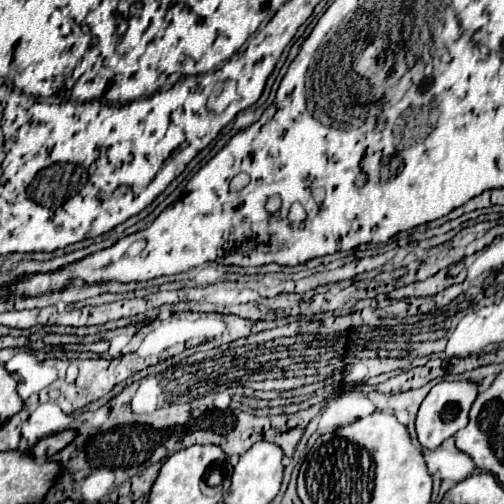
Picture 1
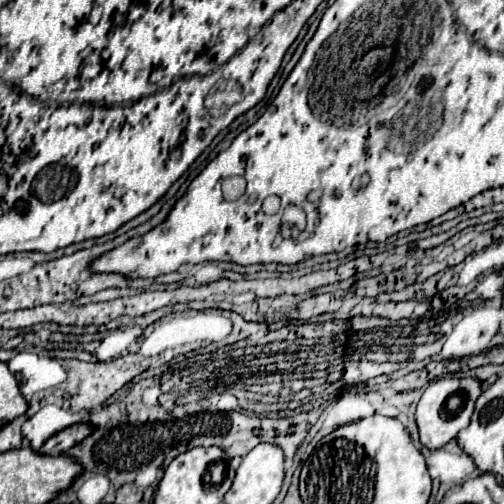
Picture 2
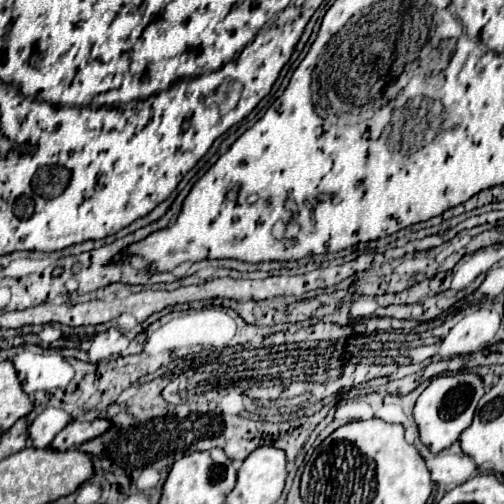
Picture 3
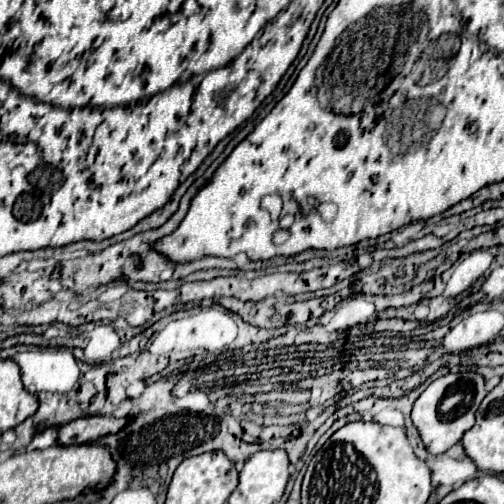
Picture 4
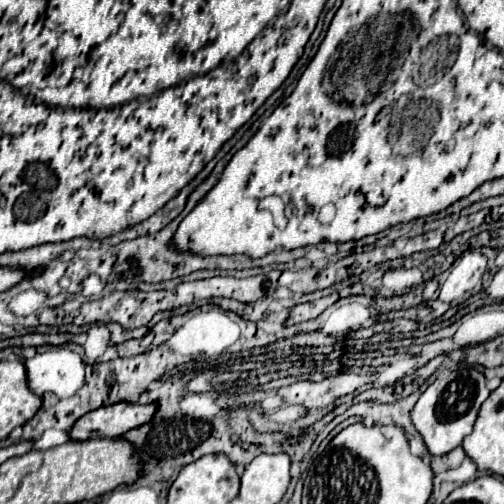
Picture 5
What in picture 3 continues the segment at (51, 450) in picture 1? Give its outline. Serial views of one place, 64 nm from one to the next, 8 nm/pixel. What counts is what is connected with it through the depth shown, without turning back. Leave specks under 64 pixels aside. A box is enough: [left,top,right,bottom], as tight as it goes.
[52,418,112,450]

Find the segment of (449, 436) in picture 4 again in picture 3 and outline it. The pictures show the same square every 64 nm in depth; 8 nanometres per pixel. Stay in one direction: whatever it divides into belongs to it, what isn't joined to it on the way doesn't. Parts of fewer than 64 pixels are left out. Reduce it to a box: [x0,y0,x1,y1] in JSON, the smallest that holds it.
[414,374,484,454]

